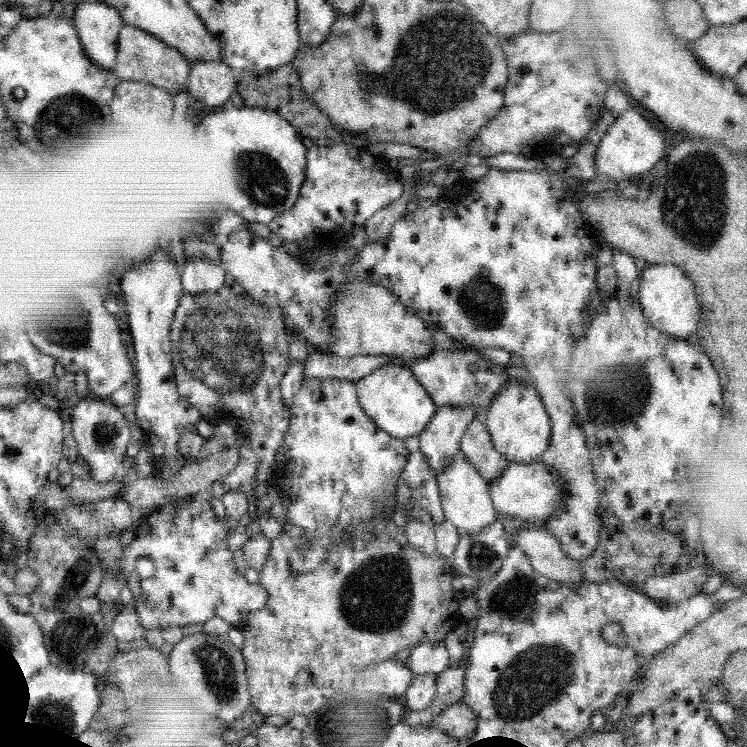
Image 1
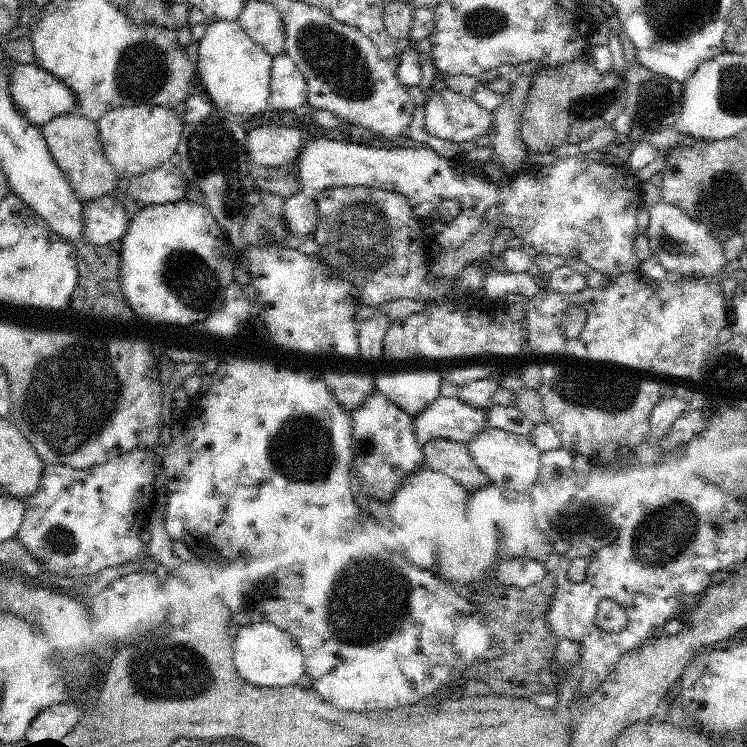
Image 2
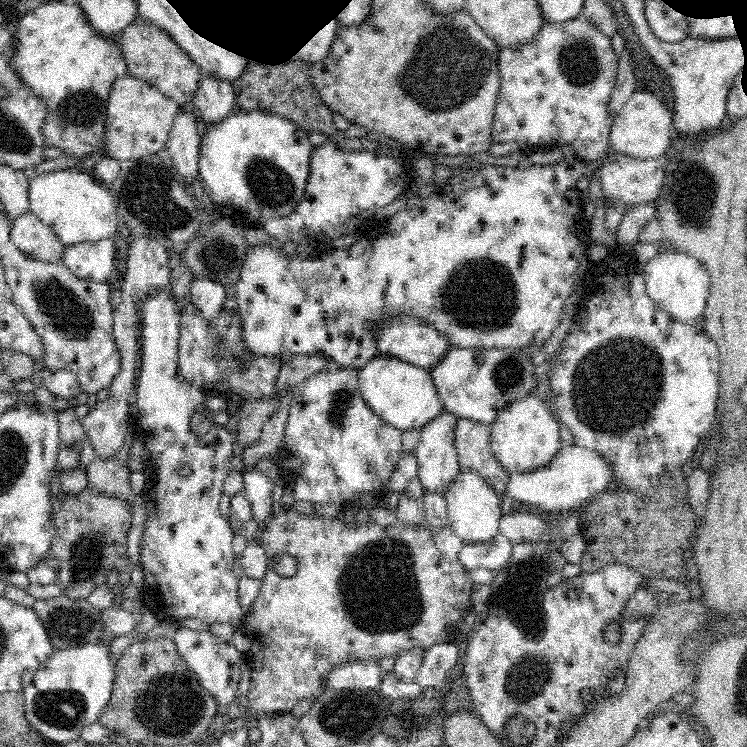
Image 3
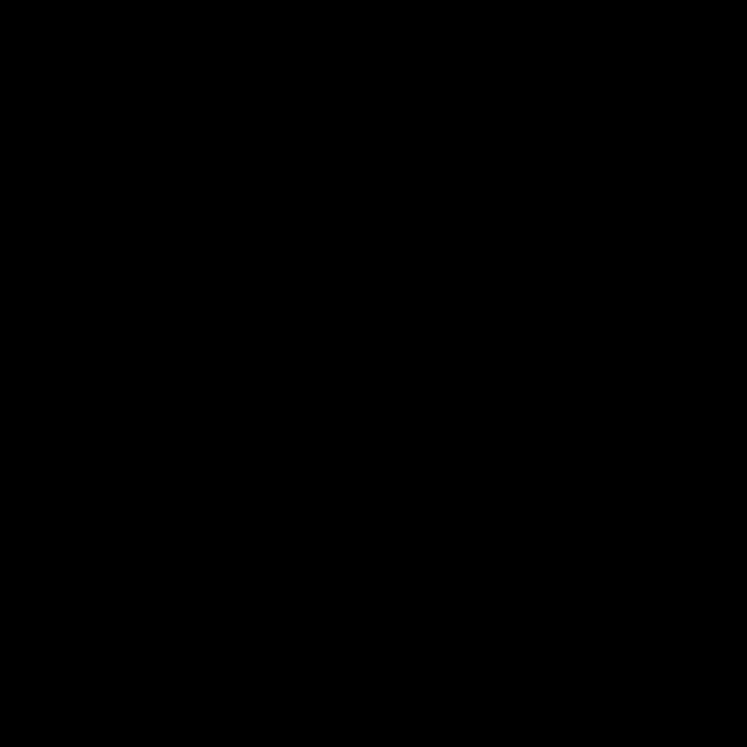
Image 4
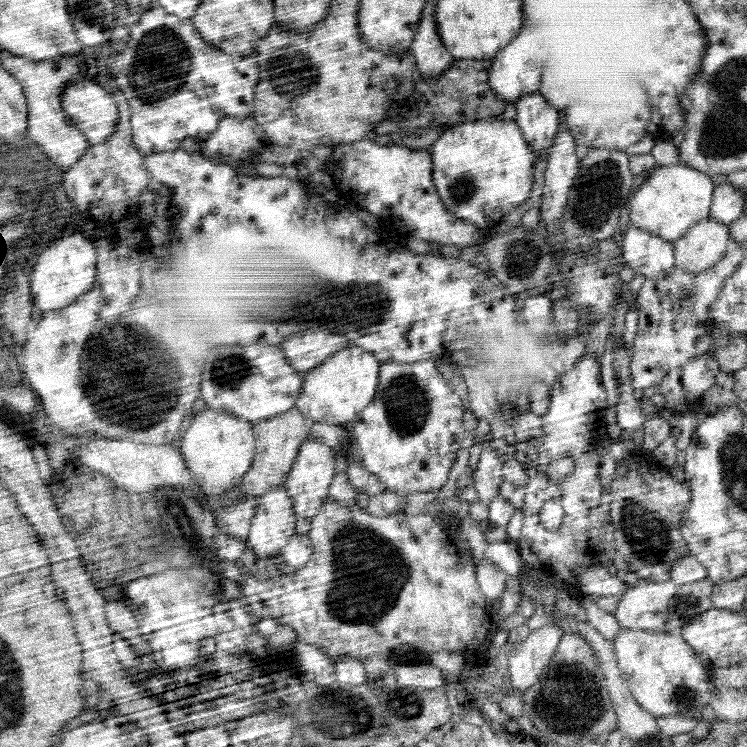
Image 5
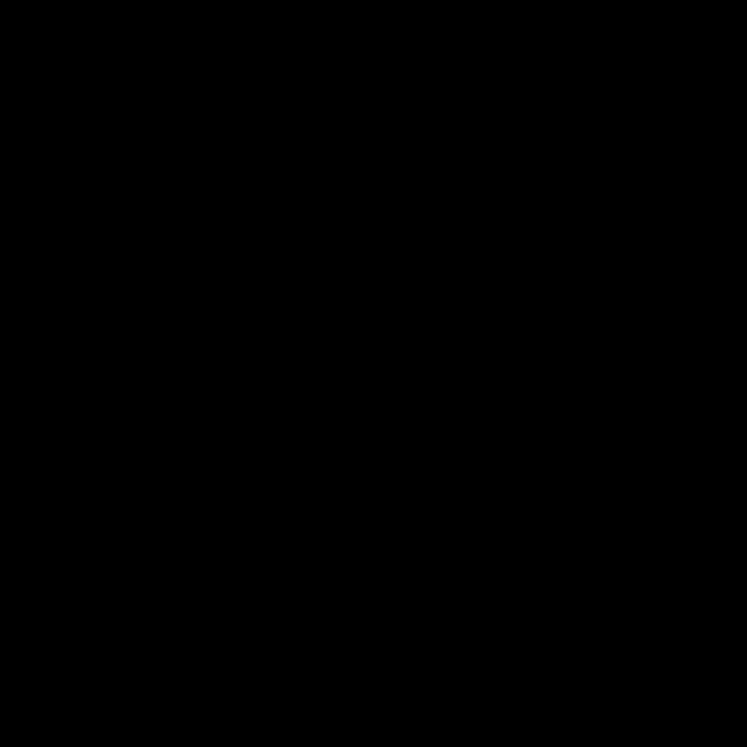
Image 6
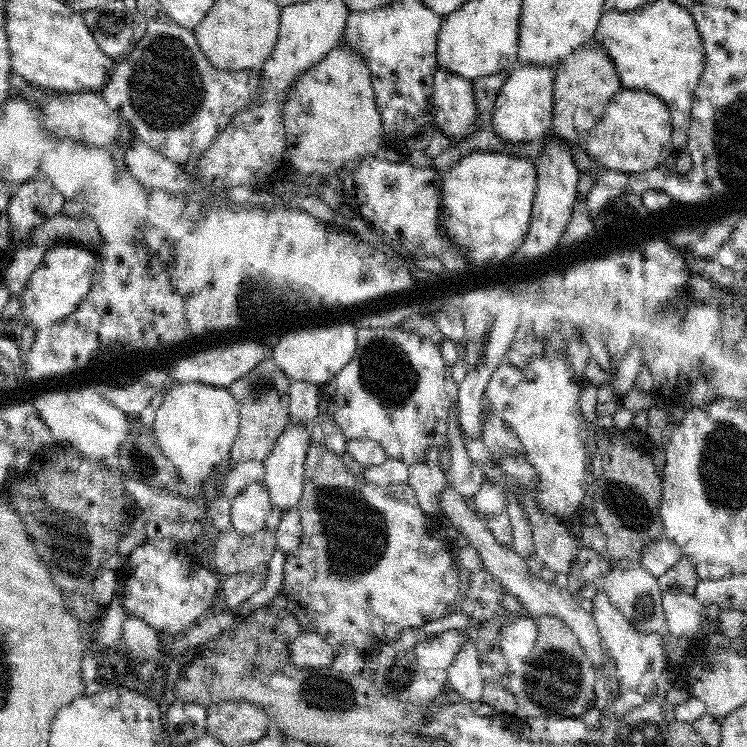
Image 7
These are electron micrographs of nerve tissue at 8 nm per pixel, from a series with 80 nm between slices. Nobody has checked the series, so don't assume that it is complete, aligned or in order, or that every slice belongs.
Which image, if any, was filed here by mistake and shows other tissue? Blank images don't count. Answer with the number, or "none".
none

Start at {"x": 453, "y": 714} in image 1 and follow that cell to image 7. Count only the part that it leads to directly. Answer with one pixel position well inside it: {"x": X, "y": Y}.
{"x": 233, "y": 723}

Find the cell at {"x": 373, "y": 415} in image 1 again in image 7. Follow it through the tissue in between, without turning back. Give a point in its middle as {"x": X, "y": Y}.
{"x": 320, "y": 341}

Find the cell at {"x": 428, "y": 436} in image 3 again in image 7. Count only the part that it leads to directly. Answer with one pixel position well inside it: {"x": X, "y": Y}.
{"x": 284, "y": 468}

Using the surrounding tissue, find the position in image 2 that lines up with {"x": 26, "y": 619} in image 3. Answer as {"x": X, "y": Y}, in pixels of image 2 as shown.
{"x": 645, "y": 54}

